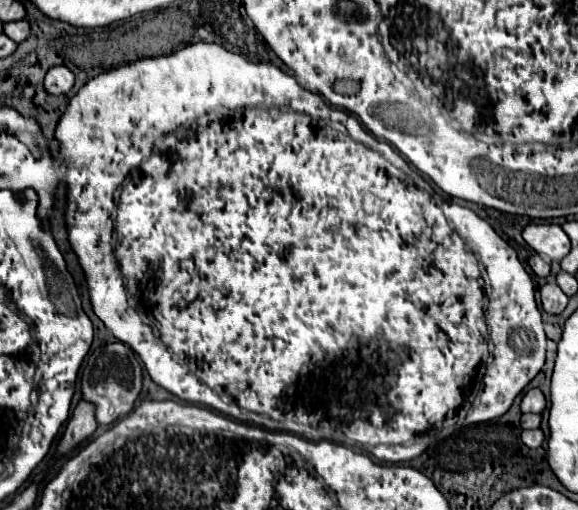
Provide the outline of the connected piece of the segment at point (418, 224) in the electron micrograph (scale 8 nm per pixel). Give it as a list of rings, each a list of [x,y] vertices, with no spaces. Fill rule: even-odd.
[[[203,41],[187,45],[171,55],[127,63],[123,67],[101,73],[75,93],[55,127],[55,139],[59,141],[59,153],[69,161],[65,223],[69,231],[71,249],[75,251],[87,279],[91,307],[95,315],[103,321],[103,325],[115,335],[115,339],[129,345],[141,357],[149,377],[159,387],[167,389],[169,393],[187,403],[207,405],[243,423],[255,423],[271,431],[295,433],[309,441],[327,439],[341,445],[359,443],[363,451],[371,453],[379,461],[403,463],[419,457],[433,441],[447,439],[459,427],[501,417],[511,407],[513,399],[527,387],[527,383],[541,371],[545,363],[545,331],[541,313],[535,303],[533,281],[519,263],[515,249],[509,247],[493,231],[493,227],[470,208],[434,195],[432,188],[429,191],[423,189],[423,185],[427,183],[419,173],[415,173],[413,169],[407,171],[405,167],[399,169],[395,163],[391,163],[385,157],[385,151],[389,147],[383,141],[375,139],[371,133],[367,133],[355,117],[337,107],[327,105],[321,95],[303,89],[291,75],[283,73],[273,65],[251,63],[245,57],[223,49],[221,45]],[[153,143],[157,143],[155,159],[151,159]],[[119,183],[123,185],[113,231],[113,245],[119,263],[119,267],[115,267],[115,255],[111,247],[111,211],[115,209],[113,191],[115,187],[119,187]],[[451,229],[457,231],[473,251]],[[119,271],[123,275],[127,295],[123,291]],[[151,325],[157,329],[155,333],[151,331]],[[391,407],[397,411],[395,415],[391,415]]]

